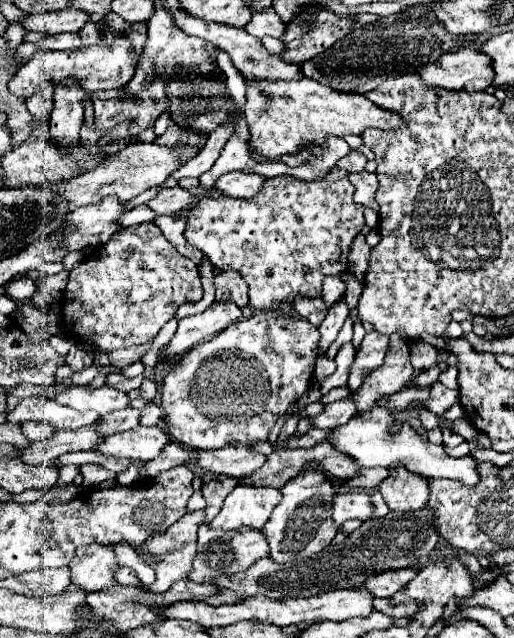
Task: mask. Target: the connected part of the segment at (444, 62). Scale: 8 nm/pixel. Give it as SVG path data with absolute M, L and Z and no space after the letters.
M461 48L461 50L451 50L445 52L439 60L425 64L419 74L423 76L423 80L429 86L441 86L445 90L463 90L463 86L471 80L477 78L485 78L485 80L493 80L493 68L489 66L489 58L485 58L485 54L481 54L475 48Z

